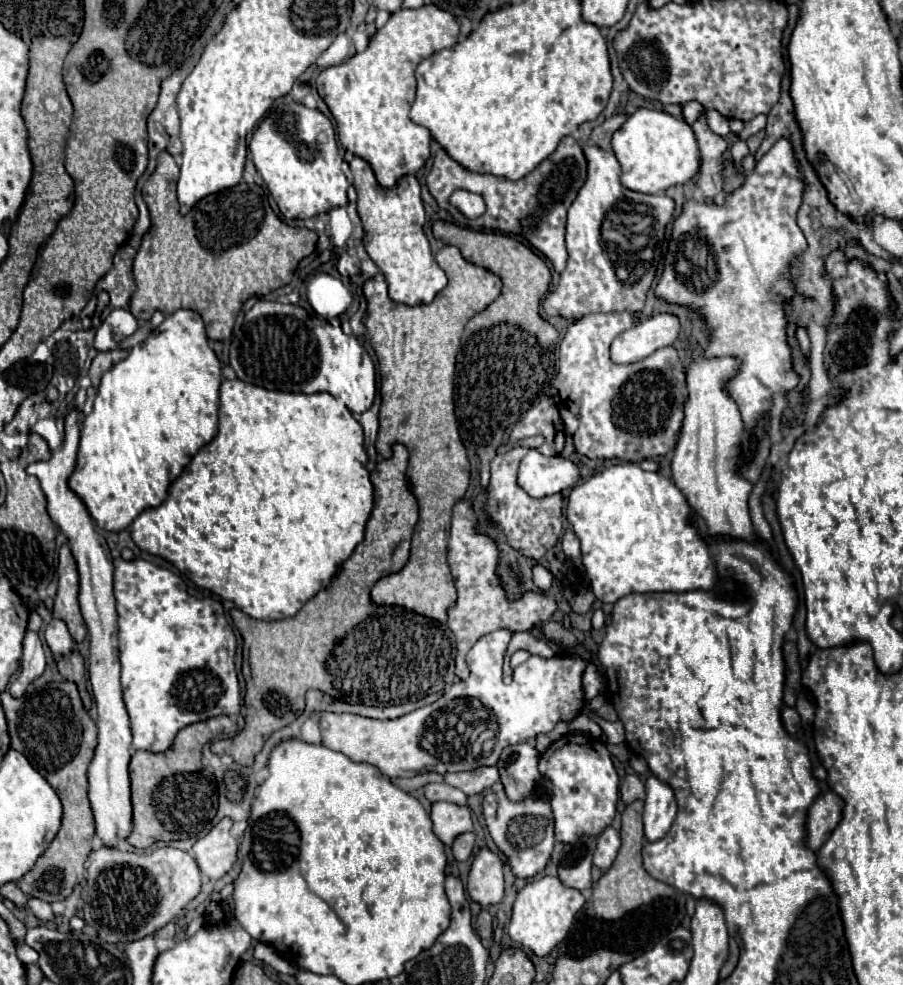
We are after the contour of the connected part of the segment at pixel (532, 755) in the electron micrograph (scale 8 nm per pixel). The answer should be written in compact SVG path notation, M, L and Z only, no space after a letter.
M528 742L508 746L498 760L500 782L510 802L520 802L530 796L540 782L538 750Z

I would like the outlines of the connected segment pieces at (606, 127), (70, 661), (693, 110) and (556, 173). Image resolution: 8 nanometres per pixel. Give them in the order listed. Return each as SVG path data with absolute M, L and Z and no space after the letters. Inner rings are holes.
M614 114L614 116L606 118L598 128L592 130L592 134L590 134L592 144L602 150L610 150L610 138L624 124L624 120L626 120L626 116L622 116L622 114Z
M72 650L70 654L58 660L57 668L66 680L76 682L76 686L78 686L78 690L80 690L80 698L82 698L82 702L84 702L84 708L90 710L92 700L90 700L90 694L88 694L86 668L84 668L84 660L82 660L80 652L78 652L78 650Z
M688 102L688 104L684 104L684 120L688 124L694 124L702 116L706 118L708 116L708 110L700 102Z
M566 136L550 158L546 158L534 172L530 172L518 182L510 182L490 174L468 172L458 162L454 162L444 150L438 150L432 170L426 178L426 184L432 198L440 204L440 208L448 210L460 226L472 228L472 230L500 230L504 234L522 236L536 250L540 250L552 262L554 270L560 274L566 268L566 260L568 260L566 244L564 244L566 212L570 204L574 202L574 198L578 196L578 190L584 186L586 174L588 174L588 168L586 168L582 146L572 136ZM456 188L480 194L486 202L486 212L476 220L464 220L458 214L458 210L452 208L448 202L450 194Z

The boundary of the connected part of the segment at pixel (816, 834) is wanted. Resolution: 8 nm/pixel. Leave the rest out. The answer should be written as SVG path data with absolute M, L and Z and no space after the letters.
M828 792L820 796L808 812L808 822L806 822L806 832L808 832L808 846L812 850L820 850L820 846L830 838L838 822L842 820L842 798L838 794Z

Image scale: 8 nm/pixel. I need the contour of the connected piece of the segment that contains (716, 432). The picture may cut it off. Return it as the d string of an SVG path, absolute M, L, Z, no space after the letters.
M698 356L686 374L688 400L684 404L684 424L678 446L674 450L674 484L682 490L688 504L704 518L708 534L724 534L730 538L754 540L754 528L748 514L748 496L752 484L736 474L738 444L744 424L736 402L724 390L724 384L740 368L738 358L704 358Z

